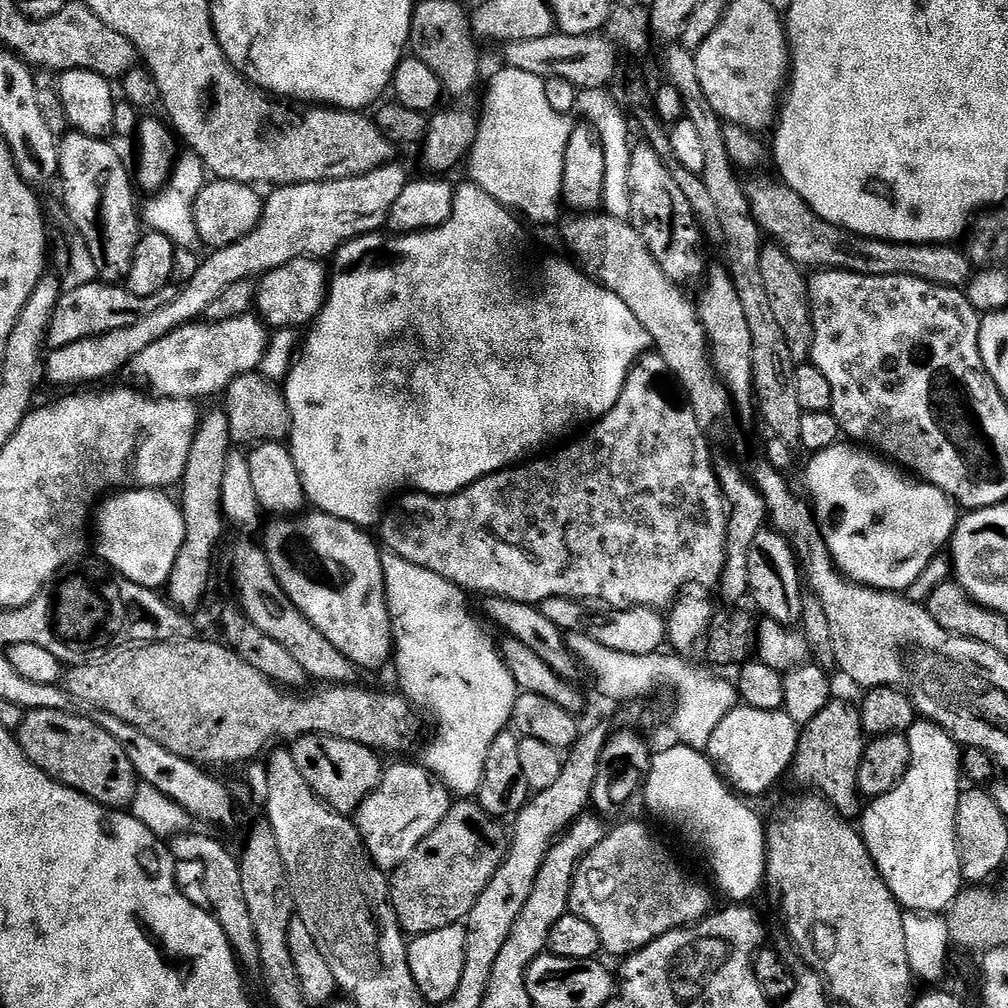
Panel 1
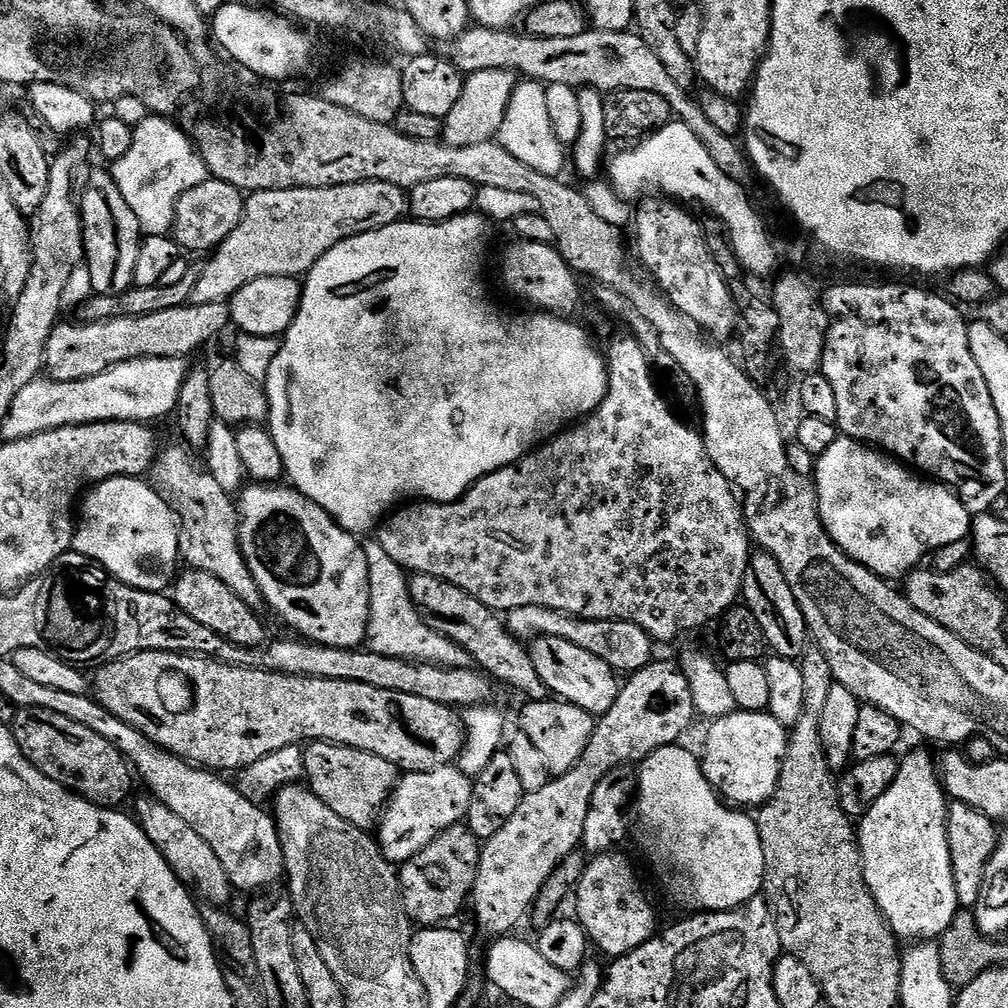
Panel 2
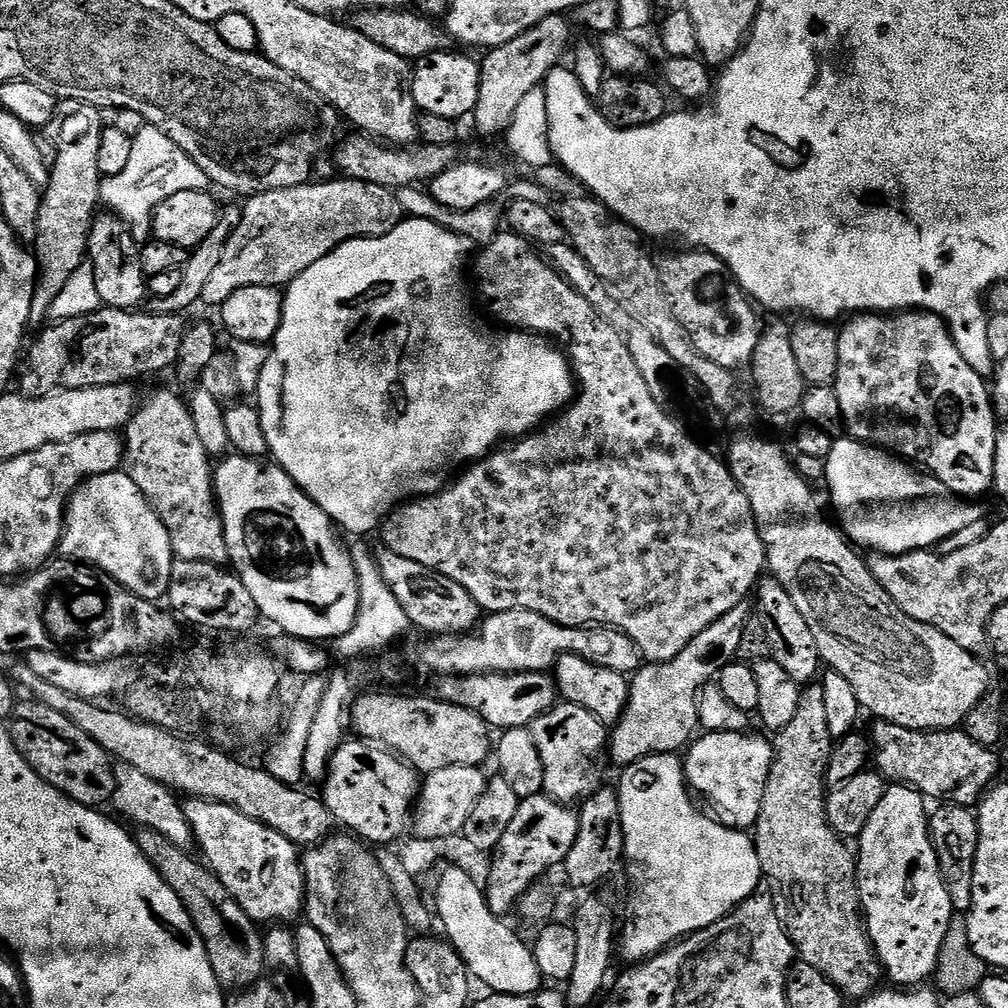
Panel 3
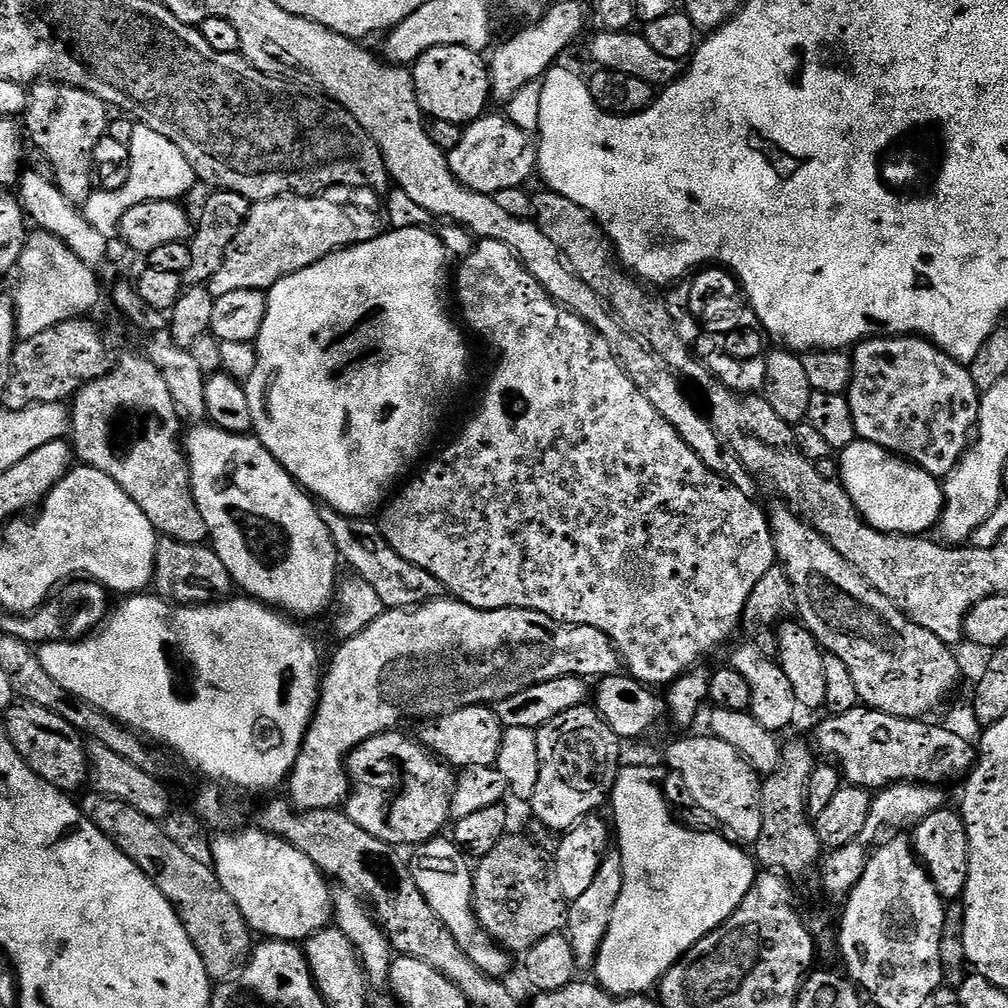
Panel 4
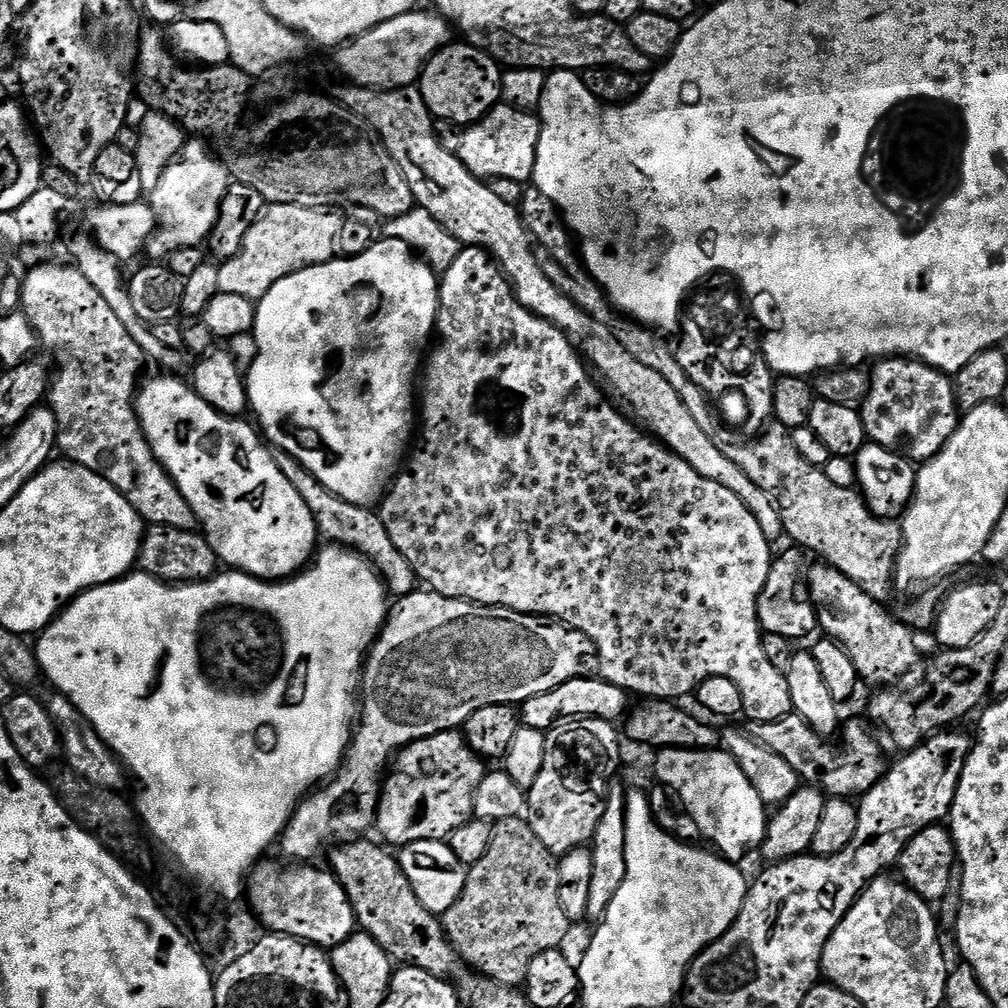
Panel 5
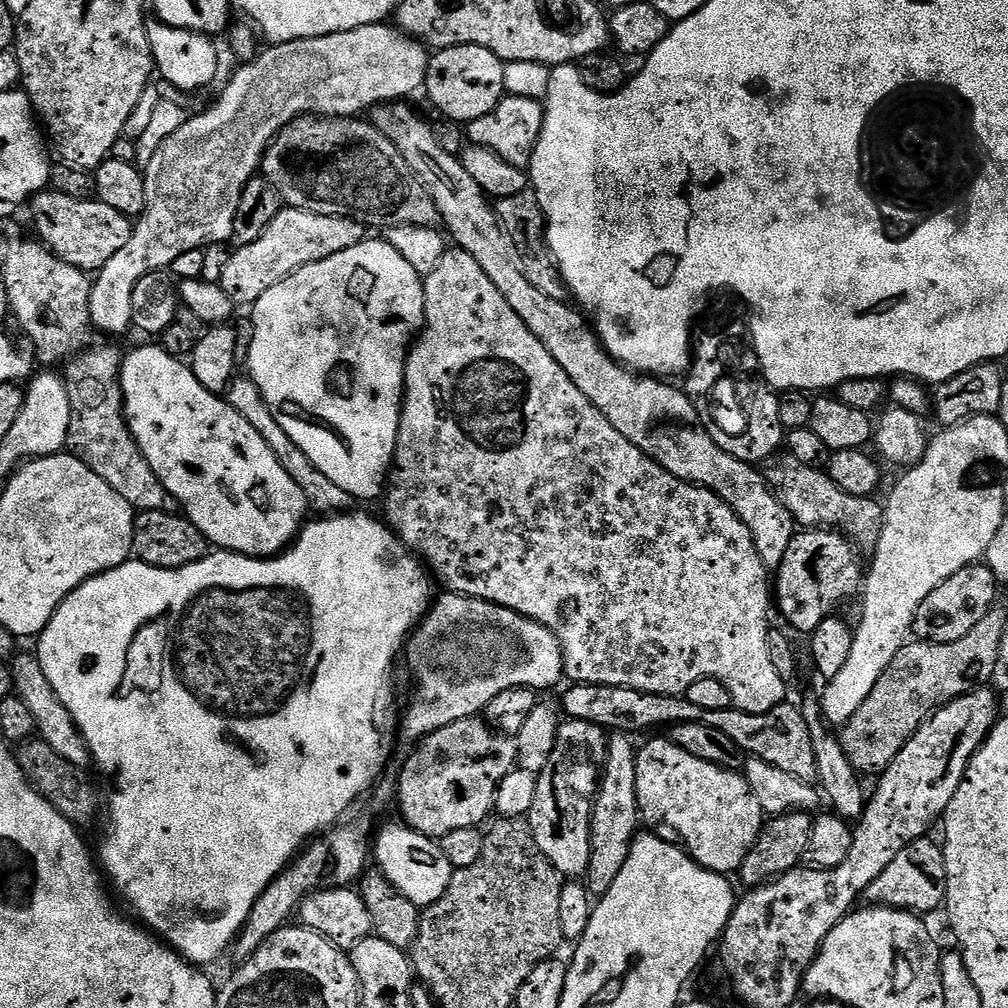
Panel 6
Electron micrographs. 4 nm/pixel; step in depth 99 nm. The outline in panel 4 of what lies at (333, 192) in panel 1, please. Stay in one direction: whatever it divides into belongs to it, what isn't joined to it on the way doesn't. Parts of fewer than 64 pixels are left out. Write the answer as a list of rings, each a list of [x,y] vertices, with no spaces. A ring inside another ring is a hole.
[[[345,188],[342,195],[325,194],[323,196],[279,196],[273,200],[257,200],[249,207],[248,217],[243,226],[238,230],[238,234],[234,238],[234,242],[230,246],[230,250],[226,254],[226,262],[222,262],[222,270],[218,270],[218,274],[214,274],[214,278],[207,283],[207,287],[212,291],[213,296],[221,296],[222,294],[230,294],[233,290],[267,290],[276,285],[283,276],[294,274],[298,270],[302,270],[306,266],[310,266],[314,262],[318,262],[322,258],[326,258],[332,252],[339,252],[340,249],[349,247],[353,244],[365,244],[374,238],[383,236],[388,224],[388,213],[386,211],[385,201],[382,199],[381,193],[372,192],[369,188]]]

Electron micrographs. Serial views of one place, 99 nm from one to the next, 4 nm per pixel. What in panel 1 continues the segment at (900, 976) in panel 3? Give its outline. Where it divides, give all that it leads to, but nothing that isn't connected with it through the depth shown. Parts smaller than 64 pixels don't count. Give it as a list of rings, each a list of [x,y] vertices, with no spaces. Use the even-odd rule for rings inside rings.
[[[917,719],[906,735],[910,746],[910,766],[894,790],[875,797],[869,803],[872,805],[863,809],[858,831],[864,837],[881,878],[901,909],[912,914],[944,914],[962,891],[960,847],[956,845],[956,815],[962,791],[962,748],[945,728],[933,720]]]

